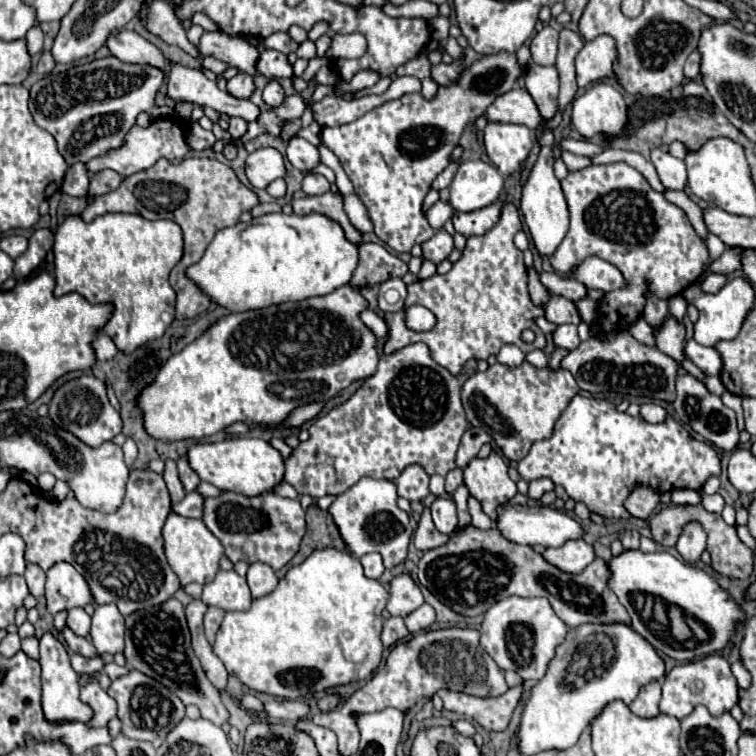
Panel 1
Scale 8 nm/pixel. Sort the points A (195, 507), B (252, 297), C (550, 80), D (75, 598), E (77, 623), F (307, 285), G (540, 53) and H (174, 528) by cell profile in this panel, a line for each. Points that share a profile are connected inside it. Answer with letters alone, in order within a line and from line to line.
A
B F
C
D
E
G
H

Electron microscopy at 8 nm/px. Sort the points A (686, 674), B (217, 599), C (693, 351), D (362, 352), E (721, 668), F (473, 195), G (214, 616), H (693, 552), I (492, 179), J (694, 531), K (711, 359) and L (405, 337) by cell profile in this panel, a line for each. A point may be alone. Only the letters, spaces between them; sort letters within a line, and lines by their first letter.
A E
B
C K
D
F I
G
H J
L

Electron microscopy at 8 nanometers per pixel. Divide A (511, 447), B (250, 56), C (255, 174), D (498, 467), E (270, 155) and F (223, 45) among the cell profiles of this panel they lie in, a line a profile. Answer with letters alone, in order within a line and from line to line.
A
B F
C E
D

